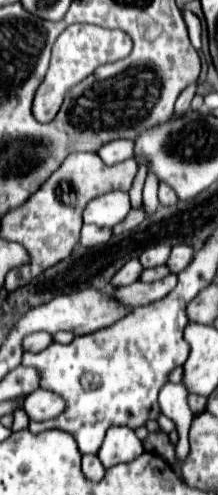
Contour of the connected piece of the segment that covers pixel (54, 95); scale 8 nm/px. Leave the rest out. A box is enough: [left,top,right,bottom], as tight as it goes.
[32,25,132,117]

